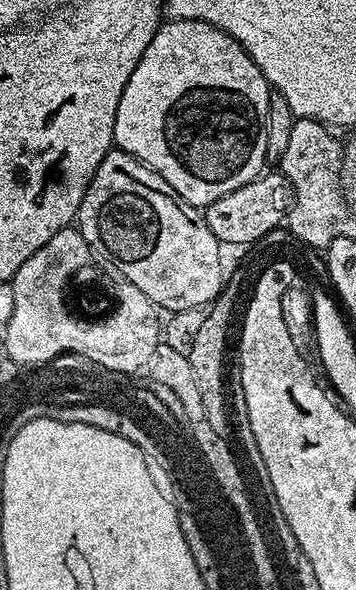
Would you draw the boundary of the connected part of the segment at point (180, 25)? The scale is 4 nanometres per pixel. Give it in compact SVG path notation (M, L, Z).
M175 19L162 22L151 45L147 45L147 53L143 53L139 65L135 65L135 73L131 73L131 81L127 81L127 89L123 89L123 97L119 101L119 113L115 113L113 141L116 150L125 151L139 162L147 164L155 173L159 173L159 177L163 177L163 181L167 181L167 185L171 185L171 189L175 189L175 193L179 193L179 197L183 197L183 201L187 201L192 207L207 208L215 201L219 201L219 197L247 185L262 174L263 168L266 166L267 105L270 90L269 83L263 77L259 65L255 65L255 61L251 61L251 57L243 49L243 45L239 45L239 41L235 41L235 37L223 33L223 29L210 23L204 23L202 19L199 21Z

